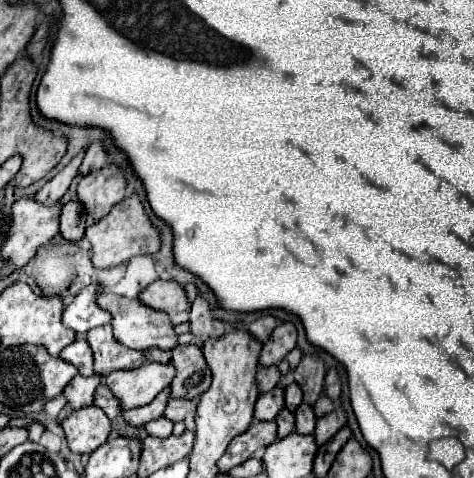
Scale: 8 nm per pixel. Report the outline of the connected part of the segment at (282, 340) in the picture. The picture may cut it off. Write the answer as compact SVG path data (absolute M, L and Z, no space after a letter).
M284 321L272 331L270 339L264 343L260 365L264 367L278 365L286 357L286 353L294 347L296 347L296 327L292 321Z

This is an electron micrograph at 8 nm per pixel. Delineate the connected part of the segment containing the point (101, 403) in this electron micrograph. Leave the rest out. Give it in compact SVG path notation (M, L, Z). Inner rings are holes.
M102 385L100 391L96 391L94 405L98 405L100 409L104 409L104 413L108 415L108 419L116 419L116 417L120 417L124 413L122 407L120 407L120 399L116 395L112 395L110 387L106 387L106 385Z

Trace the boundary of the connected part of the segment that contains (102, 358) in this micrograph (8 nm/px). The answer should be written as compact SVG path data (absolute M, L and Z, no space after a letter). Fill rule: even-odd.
M110 325L94 327L86 333L86 341L94 353L94 373L108 375L116 369L134 369L148 363L144 351L134 351L118 343Z

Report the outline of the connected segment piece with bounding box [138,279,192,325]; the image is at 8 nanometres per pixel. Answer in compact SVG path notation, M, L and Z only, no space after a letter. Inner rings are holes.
M156 279L154 283L150 283L140 295L138 299L158 311L166 311L172 319L174 325L188 321L190 317L190 307L192 303L186 297L186 291L180 283L176 281L162 281Z

